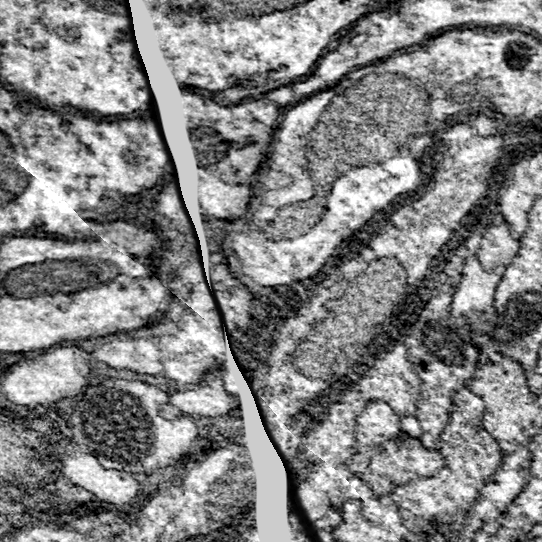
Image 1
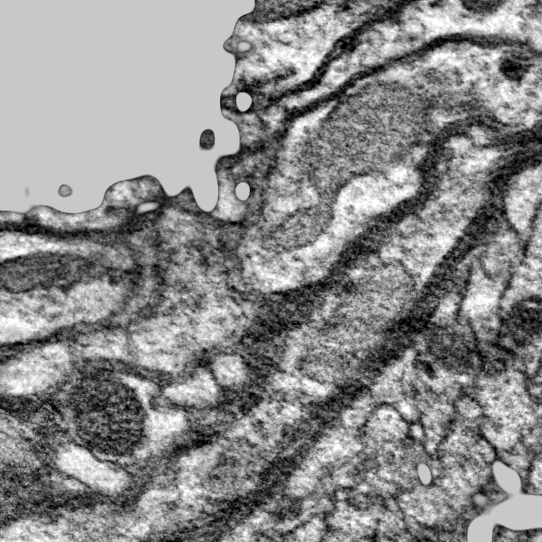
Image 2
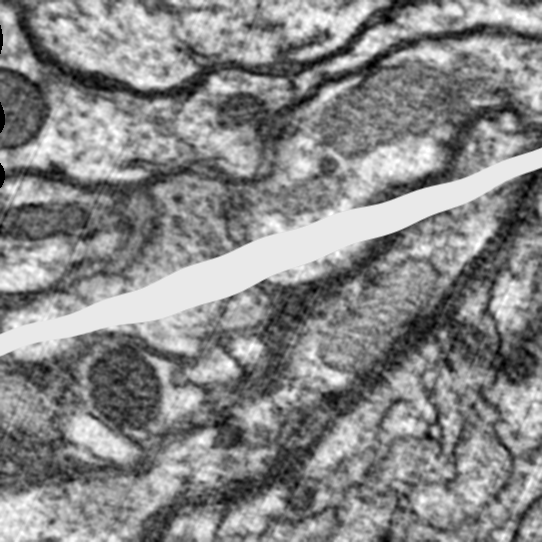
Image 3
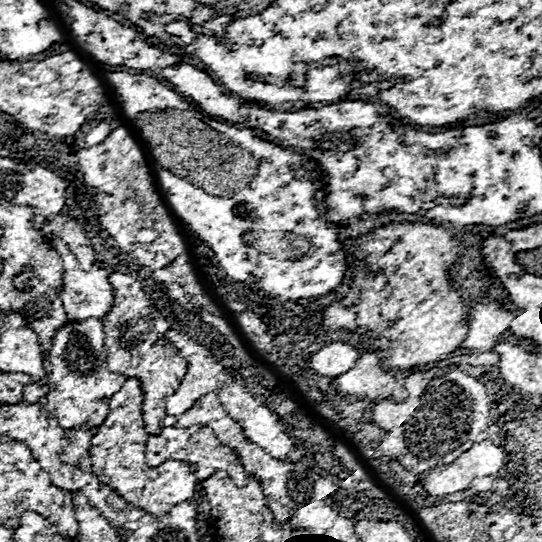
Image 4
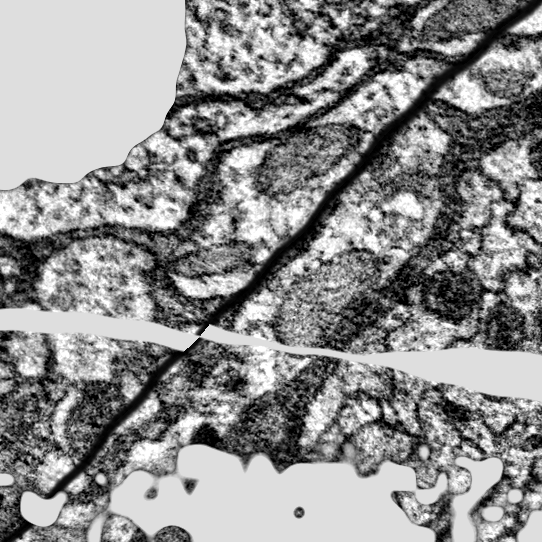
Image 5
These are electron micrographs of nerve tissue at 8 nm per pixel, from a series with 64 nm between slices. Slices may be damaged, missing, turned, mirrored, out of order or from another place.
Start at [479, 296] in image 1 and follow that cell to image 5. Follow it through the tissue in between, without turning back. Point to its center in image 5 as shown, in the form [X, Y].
[503, 248]

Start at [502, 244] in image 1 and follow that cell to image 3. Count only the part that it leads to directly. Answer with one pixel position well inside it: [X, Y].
[535, 239]

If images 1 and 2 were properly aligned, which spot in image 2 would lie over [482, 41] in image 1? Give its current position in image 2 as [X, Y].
[479, 51]

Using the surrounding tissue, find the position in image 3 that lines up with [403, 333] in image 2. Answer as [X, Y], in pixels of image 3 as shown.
[427, 329]

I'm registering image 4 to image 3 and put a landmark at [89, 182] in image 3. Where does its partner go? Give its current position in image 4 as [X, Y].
[491, 221]

